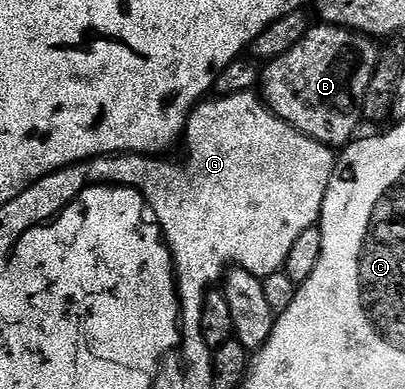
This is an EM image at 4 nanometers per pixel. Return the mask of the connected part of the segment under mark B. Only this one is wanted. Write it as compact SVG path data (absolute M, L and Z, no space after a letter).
M318 22L310 26L295 49L287 49L283 57L275 57L264 64L259 75L259 95L265 106L290 127L318 139L330 149L341 149L358 134L357 126L363 123L361 106L379 59L379 43L374 36Z

